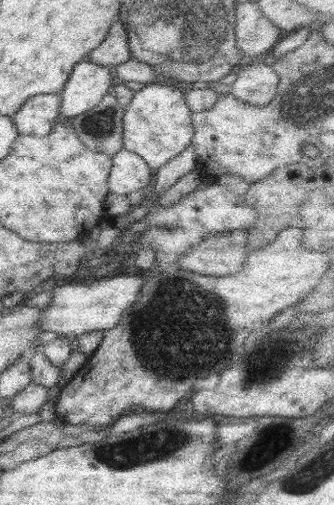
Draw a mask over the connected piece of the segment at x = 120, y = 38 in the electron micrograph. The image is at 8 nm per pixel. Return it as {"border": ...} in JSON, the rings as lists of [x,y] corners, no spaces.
{"border":[[[114,20],[108,35],[100,45],[88,53],[86,60],[107,68],[132,58],[128,48],[128,34],[122,20]]]}

